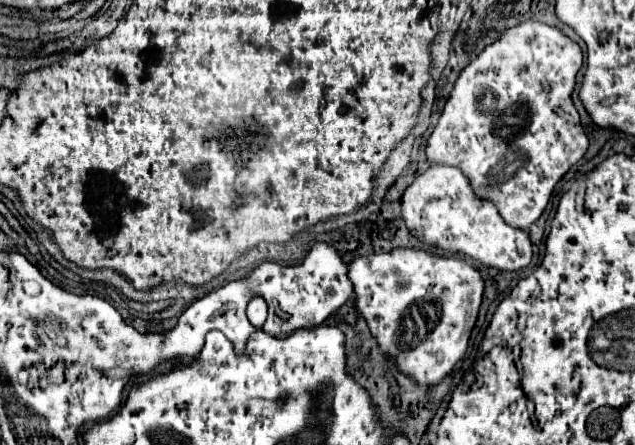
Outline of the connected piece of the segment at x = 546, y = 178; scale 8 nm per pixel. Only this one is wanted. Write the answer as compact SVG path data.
M527 21L507 29L501 39L489 45L465 67L465 71L459 73L443 115L429 137L427 157L437 165L459 167L469 177L473 189L497 205L505 223L527 229L545 211L555 185L589 147L579 113L571 101L571 91L581 63L583 55L579 45L555 27Z

